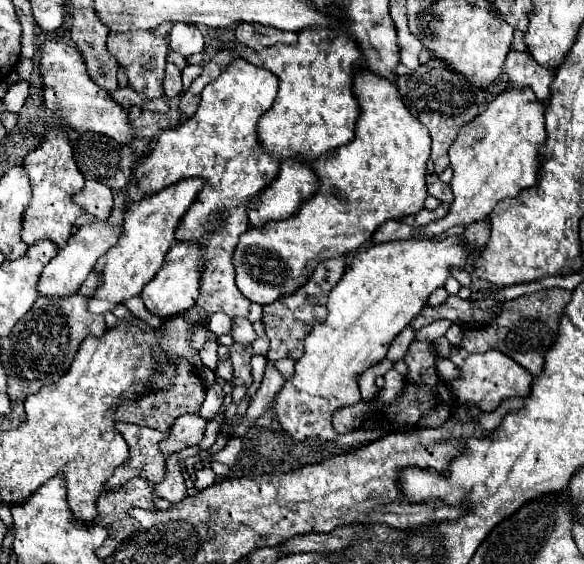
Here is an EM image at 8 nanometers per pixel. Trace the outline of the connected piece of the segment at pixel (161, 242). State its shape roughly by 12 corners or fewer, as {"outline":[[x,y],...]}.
{"outline":[[202,179],[130,203],[88,311],[138,297]]}

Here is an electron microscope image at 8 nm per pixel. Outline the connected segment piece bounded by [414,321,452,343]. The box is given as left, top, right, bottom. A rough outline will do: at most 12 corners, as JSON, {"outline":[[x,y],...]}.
{"outline":[[434,321],[416,331],[414,339],[434,341],[452,321]]}

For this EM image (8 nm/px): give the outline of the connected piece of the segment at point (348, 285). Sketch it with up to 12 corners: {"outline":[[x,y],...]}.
{"outline":[[460,237],[360,251],[330,291],[274,413],[294,443],[387,434],[358,377],[464,267]]}

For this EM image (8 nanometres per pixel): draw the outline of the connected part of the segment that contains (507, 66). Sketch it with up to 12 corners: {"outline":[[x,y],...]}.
{"outline":[[510,51],[504,79],[514,89],[532,89],[538,101],[550,97],[554,71],[530,53]]}

